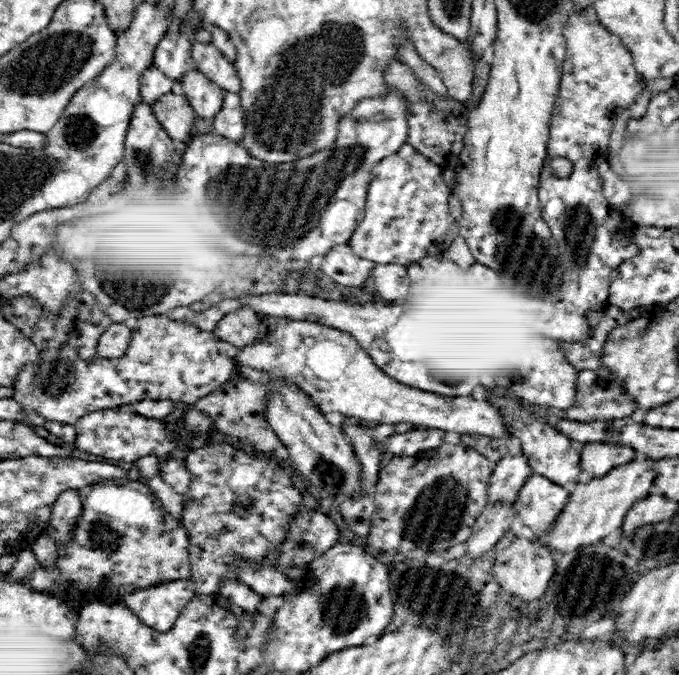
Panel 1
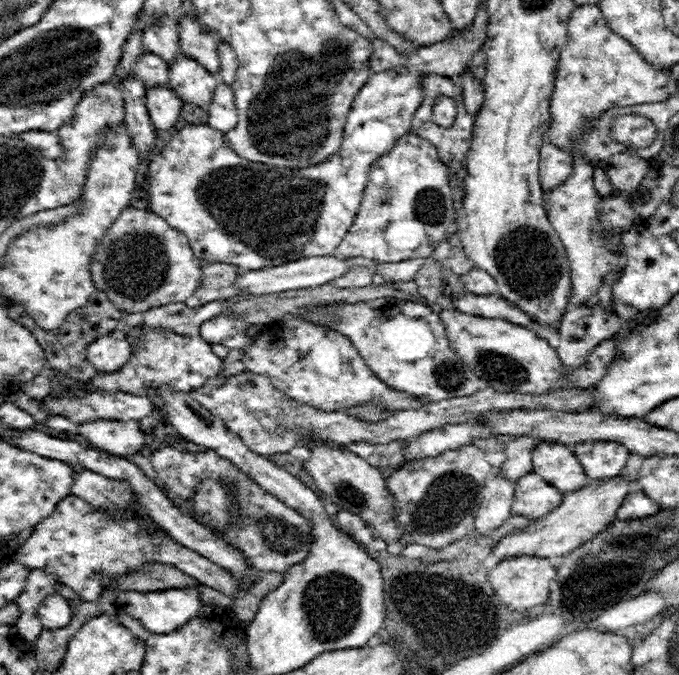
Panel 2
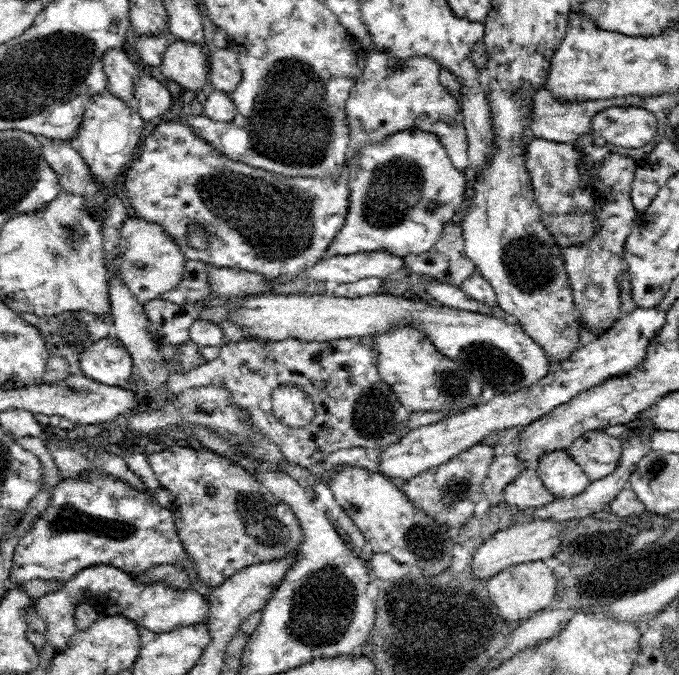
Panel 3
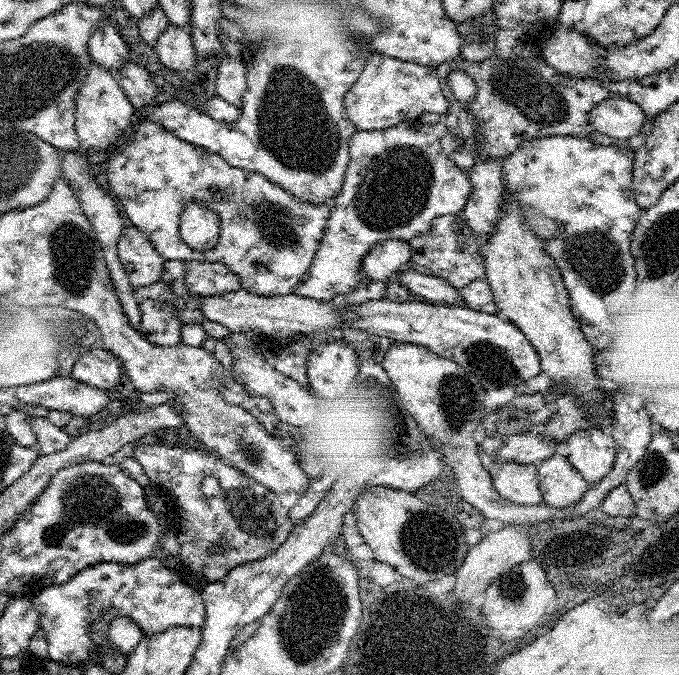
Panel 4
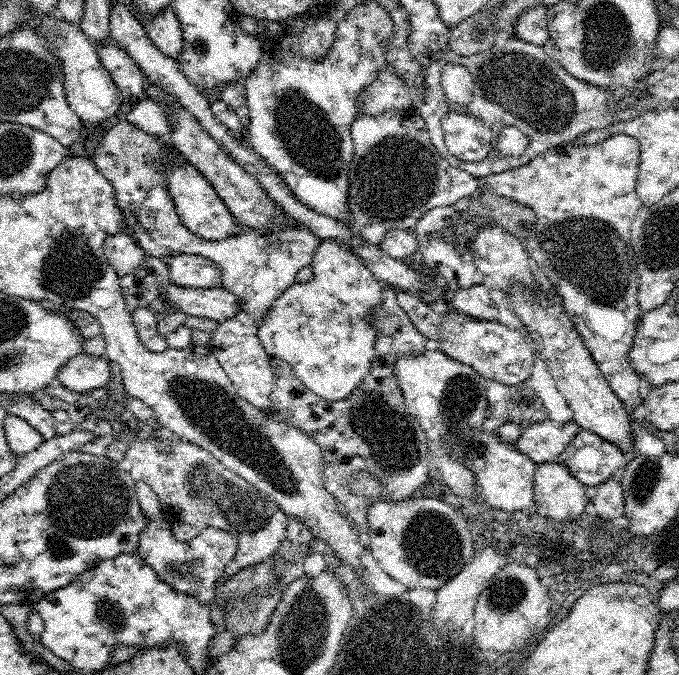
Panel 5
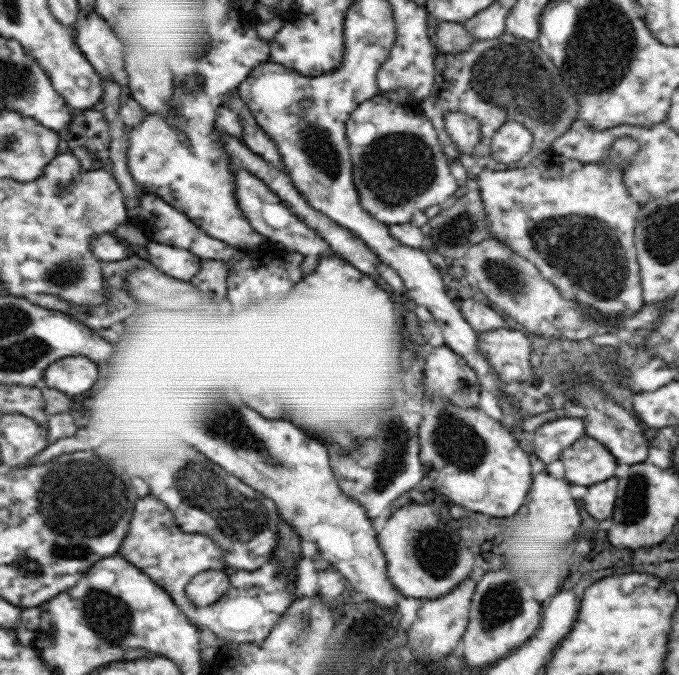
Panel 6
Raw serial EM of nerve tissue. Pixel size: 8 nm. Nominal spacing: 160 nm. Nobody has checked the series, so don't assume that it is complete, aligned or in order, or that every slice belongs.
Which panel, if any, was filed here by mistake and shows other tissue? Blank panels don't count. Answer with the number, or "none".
none

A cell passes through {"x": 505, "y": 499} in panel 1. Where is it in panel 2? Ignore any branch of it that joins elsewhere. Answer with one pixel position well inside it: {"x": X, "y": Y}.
{"x": 519, "y": 451}

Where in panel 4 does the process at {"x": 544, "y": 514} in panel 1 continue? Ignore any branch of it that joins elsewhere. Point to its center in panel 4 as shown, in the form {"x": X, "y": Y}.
{"x": 516, "y": 482}

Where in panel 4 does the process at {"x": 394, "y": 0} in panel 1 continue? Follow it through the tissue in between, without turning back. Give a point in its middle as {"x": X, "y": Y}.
{"x": 301, "y": 59}

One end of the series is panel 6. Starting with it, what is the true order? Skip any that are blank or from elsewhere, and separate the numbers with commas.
6, 5, 4, 3, 2, 1

